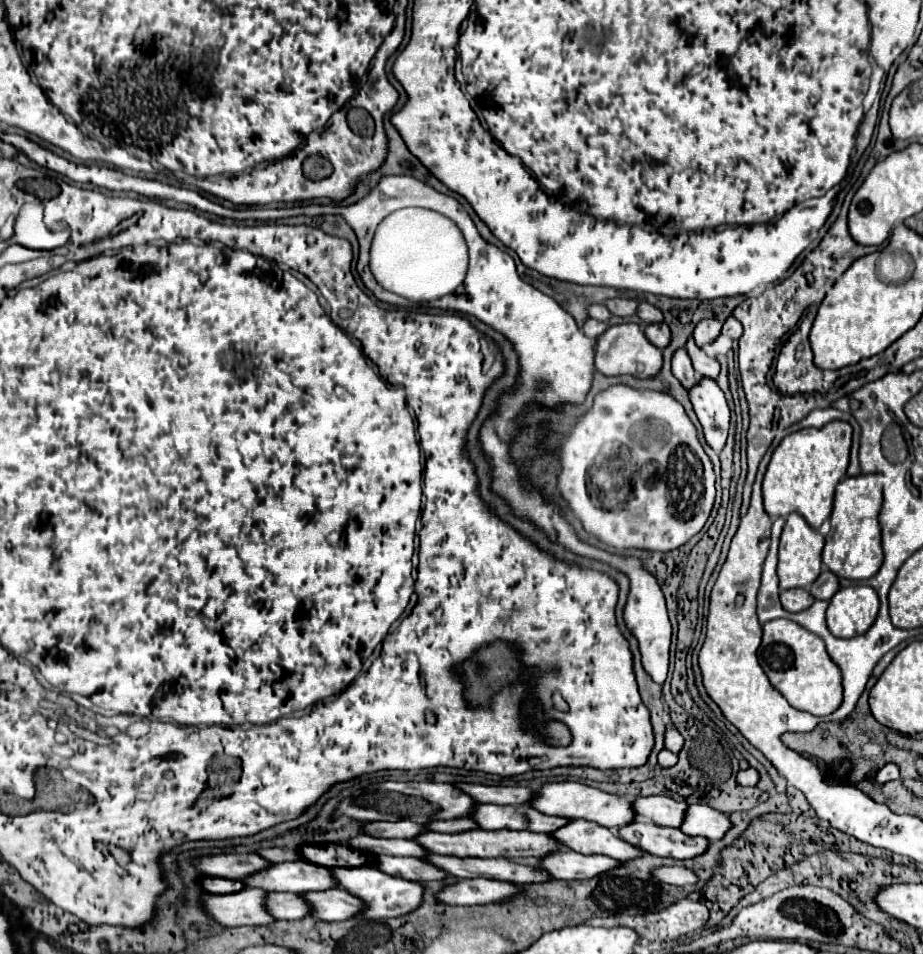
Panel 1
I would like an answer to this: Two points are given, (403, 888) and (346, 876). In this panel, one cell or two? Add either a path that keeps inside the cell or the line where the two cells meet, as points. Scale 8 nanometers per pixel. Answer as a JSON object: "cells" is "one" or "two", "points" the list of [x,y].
{"cells":"one","points":[[383,888]]}

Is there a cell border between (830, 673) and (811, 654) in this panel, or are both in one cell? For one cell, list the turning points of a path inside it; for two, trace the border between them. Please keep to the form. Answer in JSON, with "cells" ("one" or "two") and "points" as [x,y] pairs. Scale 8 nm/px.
{"cells":"one","points":[[828,668]]}

